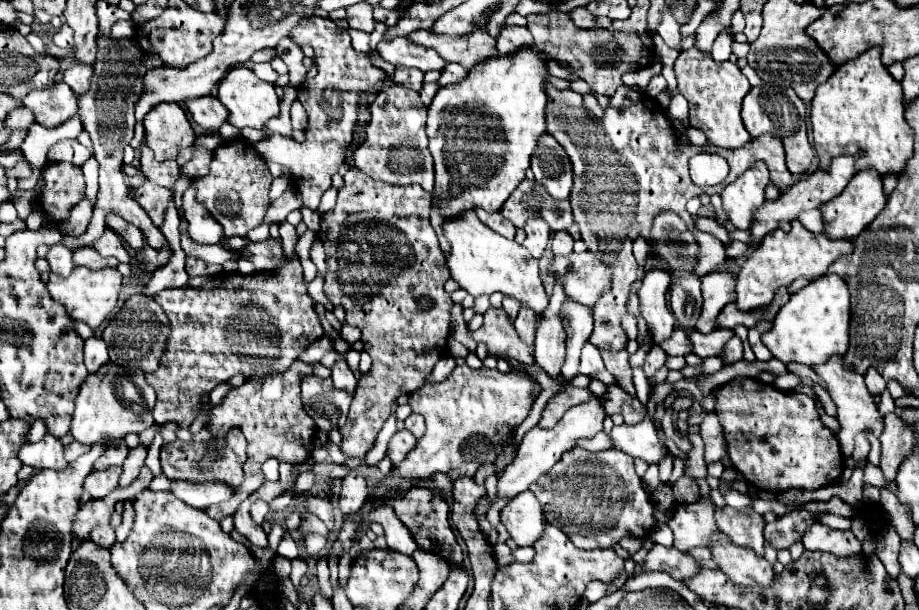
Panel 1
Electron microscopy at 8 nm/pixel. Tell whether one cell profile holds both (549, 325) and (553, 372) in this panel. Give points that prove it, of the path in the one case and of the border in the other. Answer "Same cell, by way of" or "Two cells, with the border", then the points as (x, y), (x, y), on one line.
Same cell, by way of (544, 349)

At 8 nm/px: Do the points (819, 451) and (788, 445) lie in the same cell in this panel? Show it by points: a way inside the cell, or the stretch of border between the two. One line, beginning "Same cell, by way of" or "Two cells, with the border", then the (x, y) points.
Same cell, by way of (806, 445)

